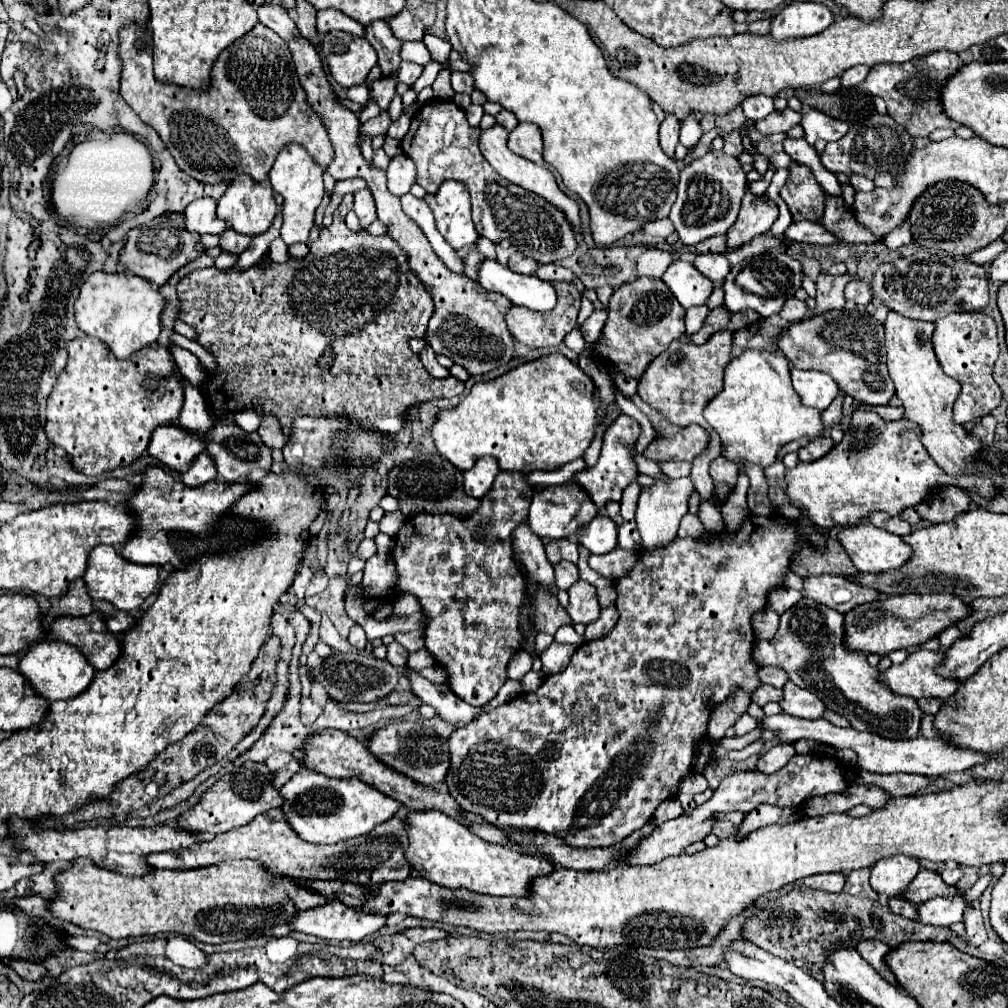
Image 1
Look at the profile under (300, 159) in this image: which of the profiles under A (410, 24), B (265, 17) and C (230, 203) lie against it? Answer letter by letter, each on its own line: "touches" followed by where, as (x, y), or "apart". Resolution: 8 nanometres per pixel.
A: apart
B: apart
C: touches (271, 183)

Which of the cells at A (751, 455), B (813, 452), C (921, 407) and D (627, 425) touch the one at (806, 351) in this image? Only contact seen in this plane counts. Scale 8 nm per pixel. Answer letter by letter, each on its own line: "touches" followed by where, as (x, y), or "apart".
A: touches (786, 356)
B: apart
C: touches (886, 363)
D: apart

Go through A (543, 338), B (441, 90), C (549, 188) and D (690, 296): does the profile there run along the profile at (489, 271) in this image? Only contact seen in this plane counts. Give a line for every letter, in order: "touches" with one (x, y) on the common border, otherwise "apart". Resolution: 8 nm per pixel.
A: touches (539, 310)
B: apart
C: apart
D: apart

